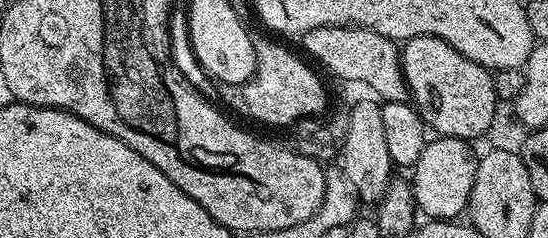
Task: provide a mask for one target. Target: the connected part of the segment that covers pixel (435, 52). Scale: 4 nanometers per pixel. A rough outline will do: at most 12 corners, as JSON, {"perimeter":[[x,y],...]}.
{"perimeter":[[430,35],[400,58],[430,132],[480,140],[499,110],[488,67]]}

